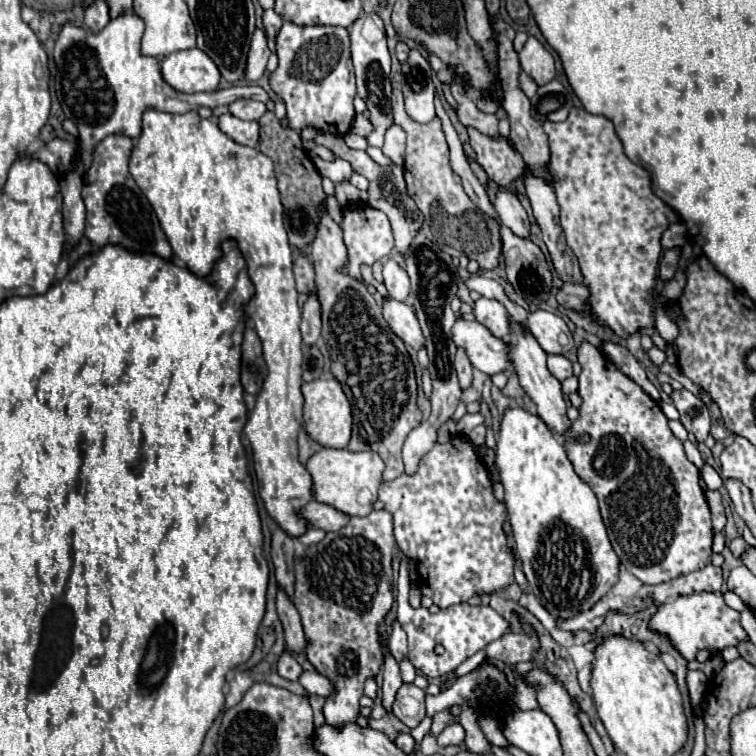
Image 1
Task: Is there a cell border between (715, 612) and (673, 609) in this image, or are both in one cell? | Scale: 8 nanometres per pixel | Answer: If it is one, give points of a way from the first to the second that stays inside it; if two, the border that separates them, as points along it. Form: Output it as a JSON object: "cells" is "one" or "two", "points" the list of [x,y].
{"cells":"one","points":[[696,621]]}

